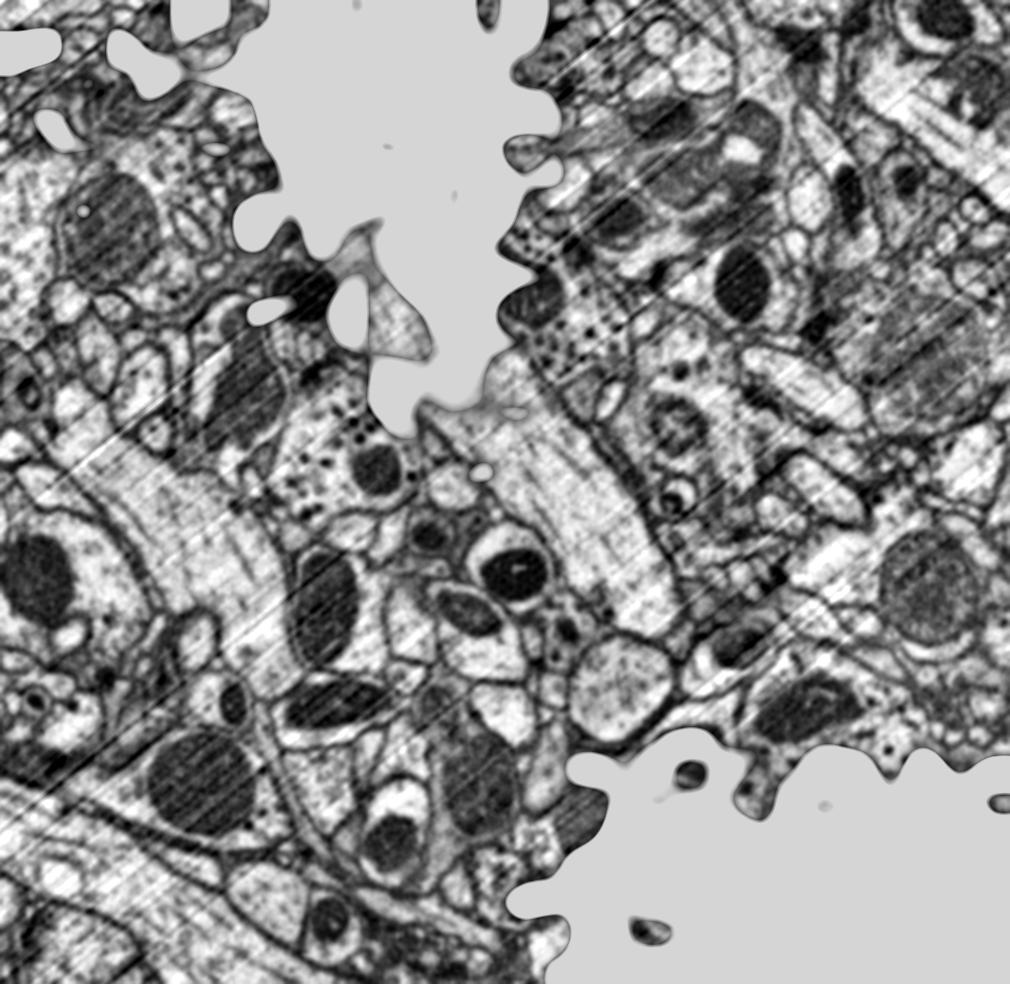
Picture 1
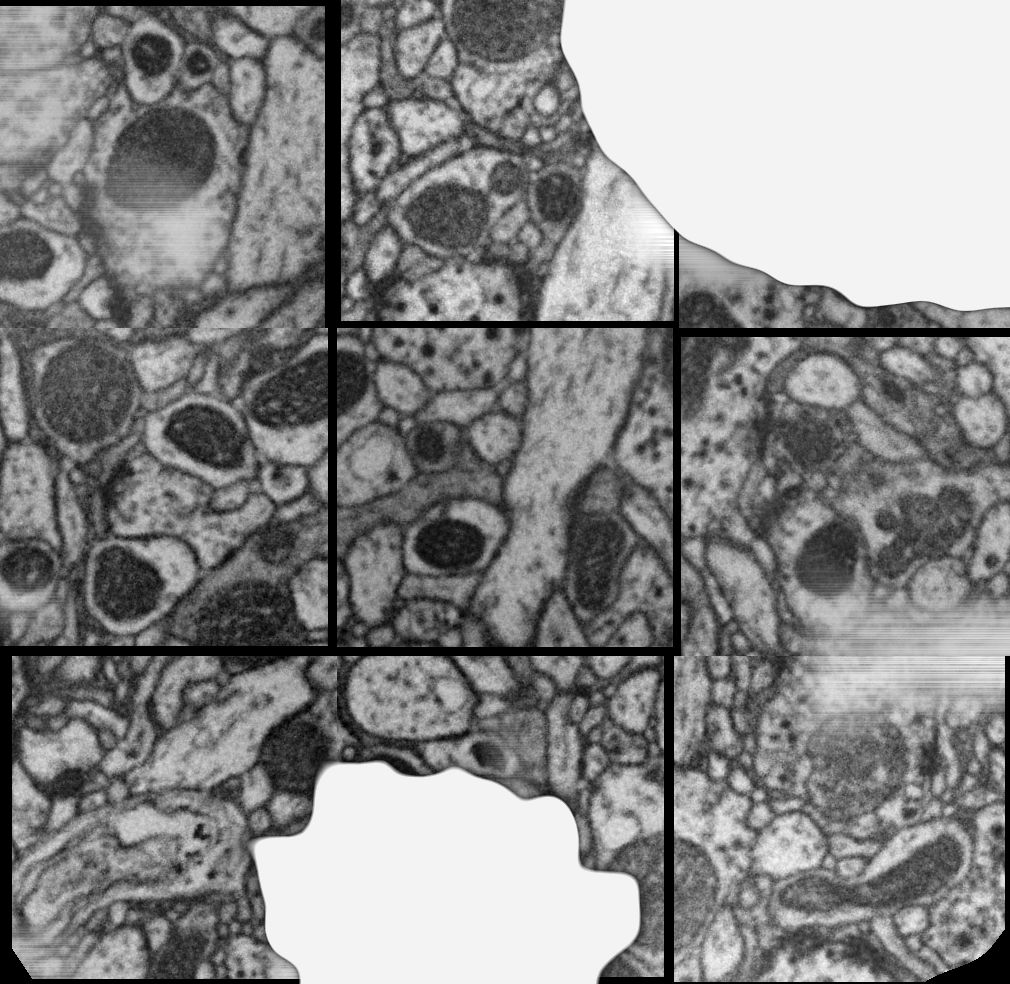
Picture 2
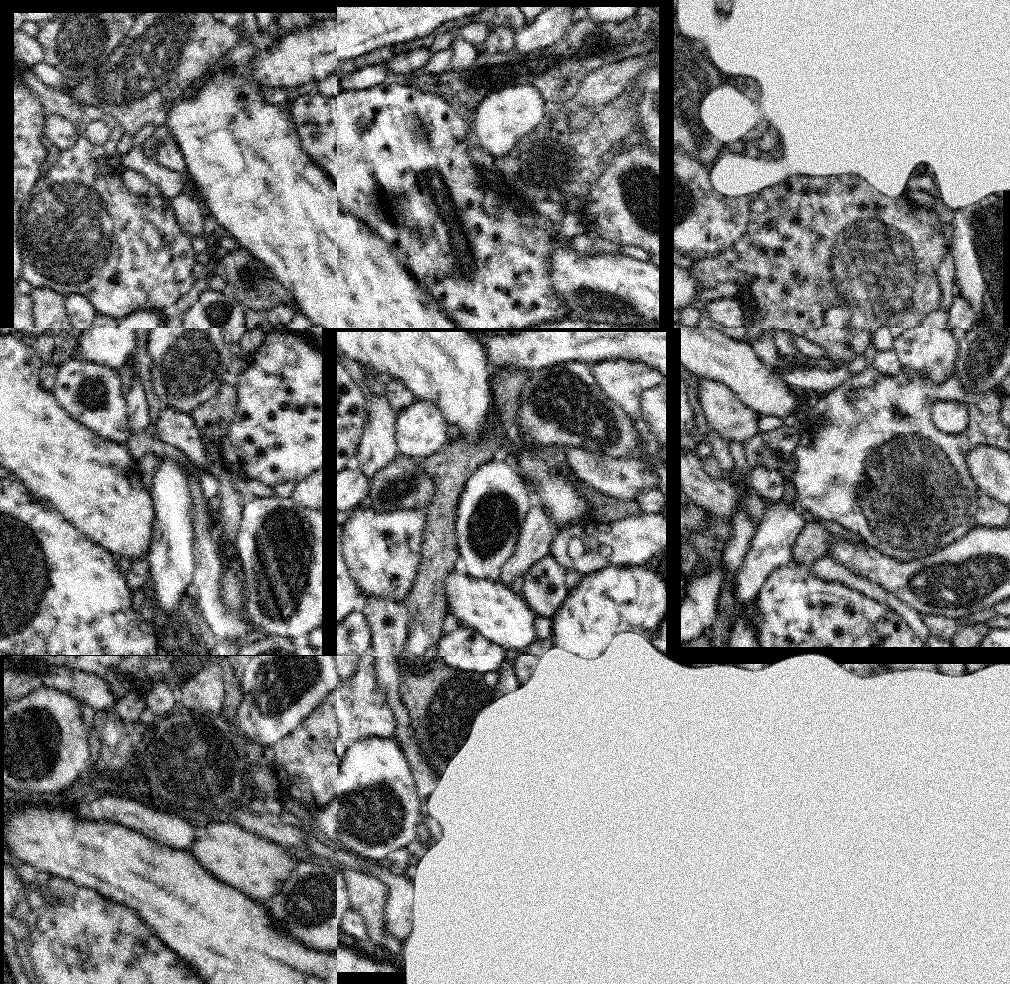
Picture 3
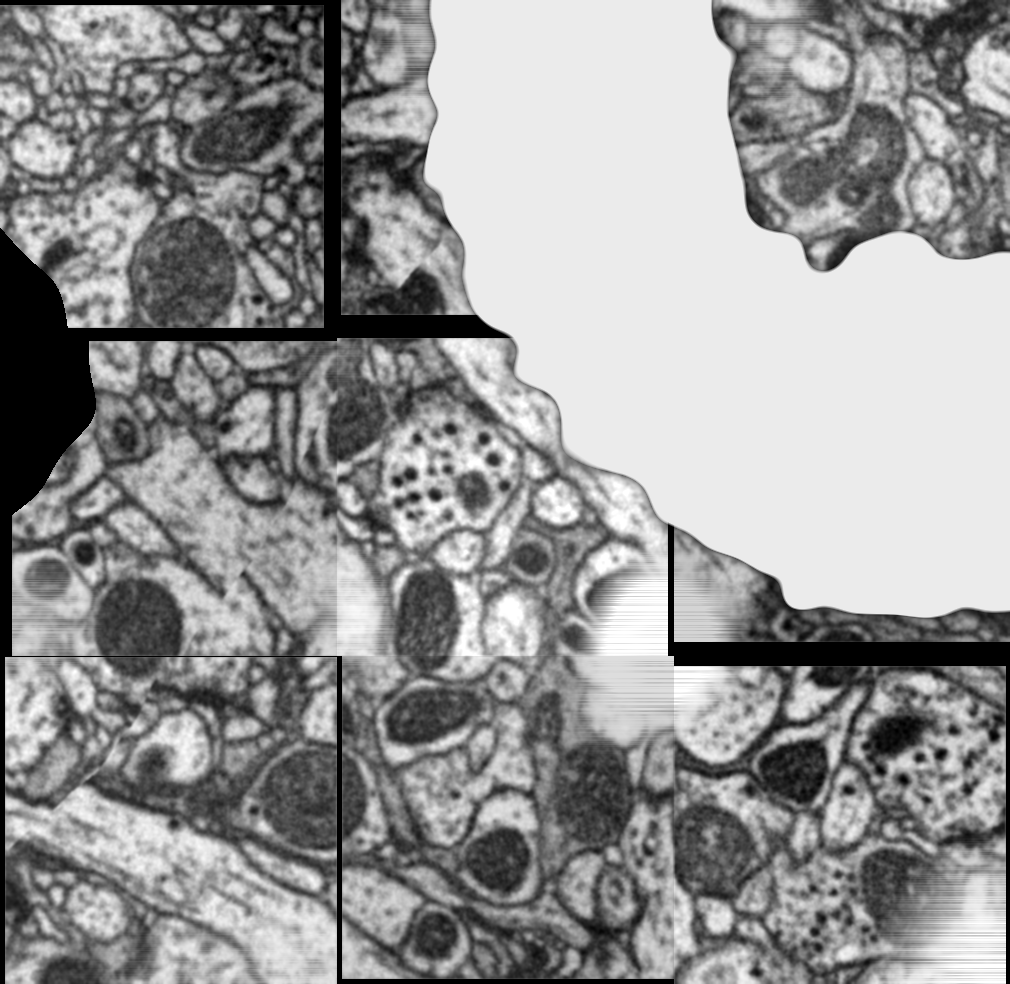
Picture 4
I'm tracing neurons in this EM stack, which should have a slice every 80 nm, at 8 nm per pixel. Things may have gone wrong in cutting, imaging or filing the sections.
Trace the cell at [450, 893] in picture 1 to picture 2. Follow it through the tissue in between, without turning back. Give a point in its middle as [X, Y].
[198, 664]

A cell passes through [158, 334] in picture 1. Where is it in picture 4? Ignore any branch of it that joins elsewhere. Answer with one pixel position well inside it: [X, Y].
[286, 400]

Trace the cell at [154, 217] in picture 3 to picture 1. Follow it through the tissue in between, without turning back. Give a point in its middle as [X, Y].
[116, 231]

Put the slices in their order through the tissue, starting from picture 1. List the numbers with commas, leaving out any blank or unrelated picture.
1, 4, 2, 3

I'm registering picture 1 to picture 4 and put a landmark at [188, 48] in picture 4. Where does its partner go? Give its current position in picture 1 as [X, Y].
[113, 4]

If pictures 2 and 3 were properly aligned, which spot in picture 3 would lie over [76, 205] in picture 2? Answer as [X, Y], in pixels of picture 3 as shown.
[13, 668]

